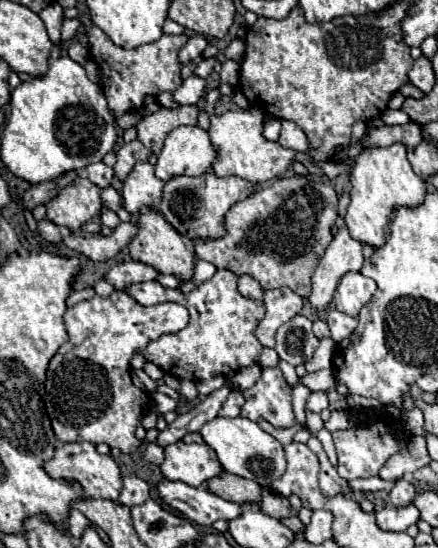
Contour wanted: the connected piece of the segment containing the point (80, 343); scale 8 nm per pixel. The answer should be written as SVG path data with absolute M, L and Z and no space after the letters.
M114 291L110 299L102 299L96 295L74 307L68 307L64 323L68 329L68 341L52 357L46 375L46 393L48 393L46 411L52 421L54 435L66 443L70 441L90 441L94 445L108 443L110 447L118 447L122 453L134 453L138 449L138 439L134 447L134 431L142 419L142 411L148 405L150 397L132 383L130 357L134 355L134 351L143 351L150 341L166 333L182 331L188 325L188 309L178 303L160 303L152 307L142 307L126 293Z

